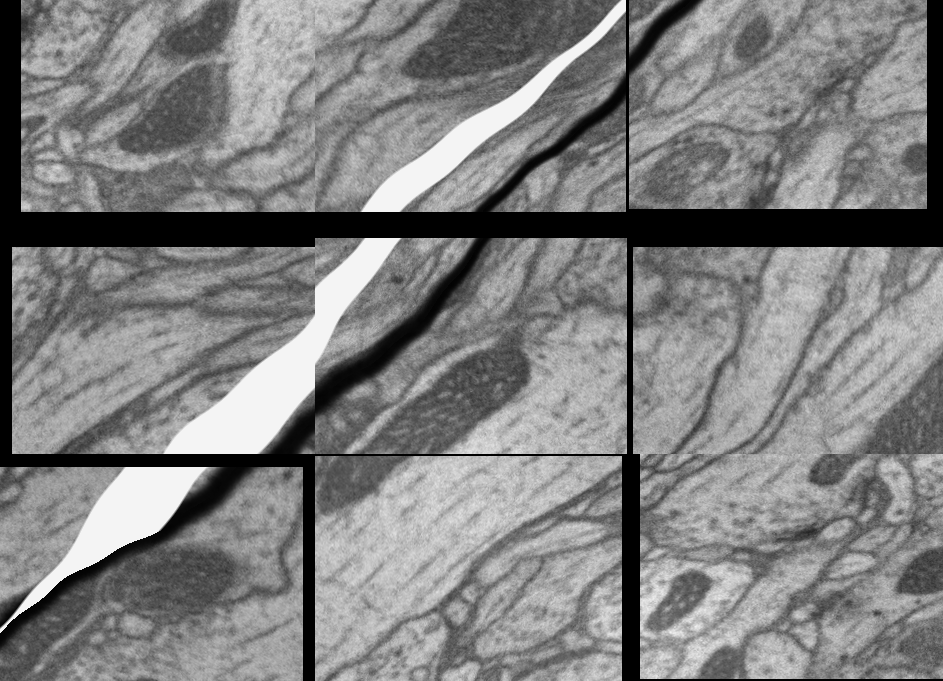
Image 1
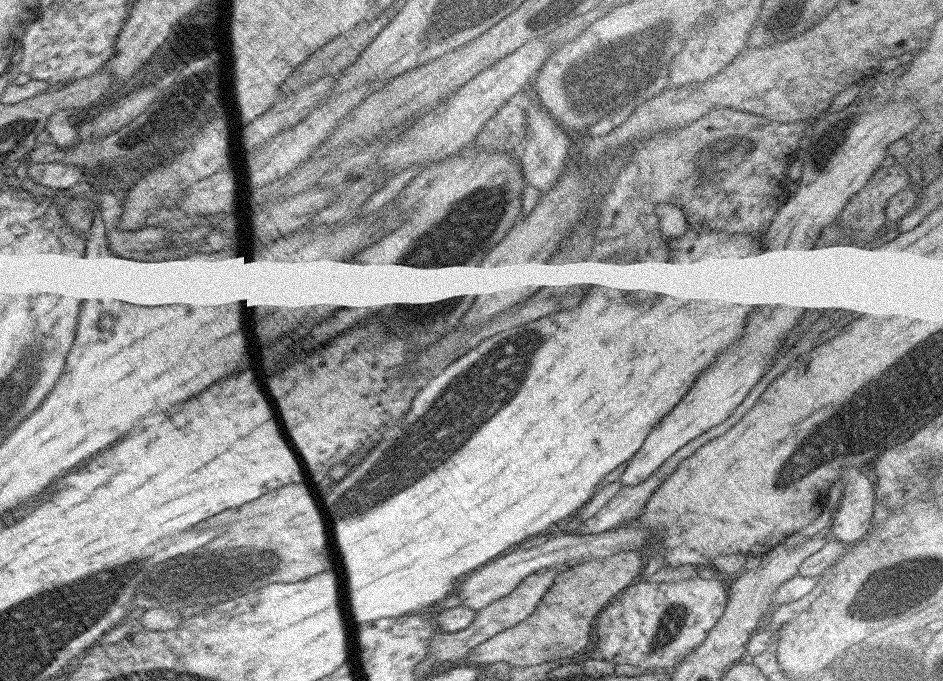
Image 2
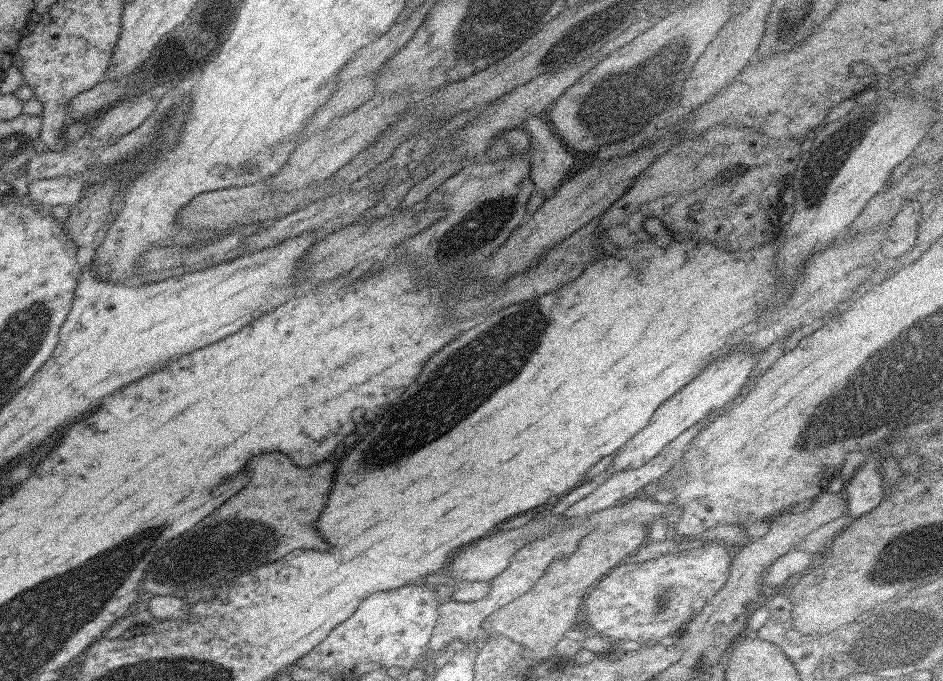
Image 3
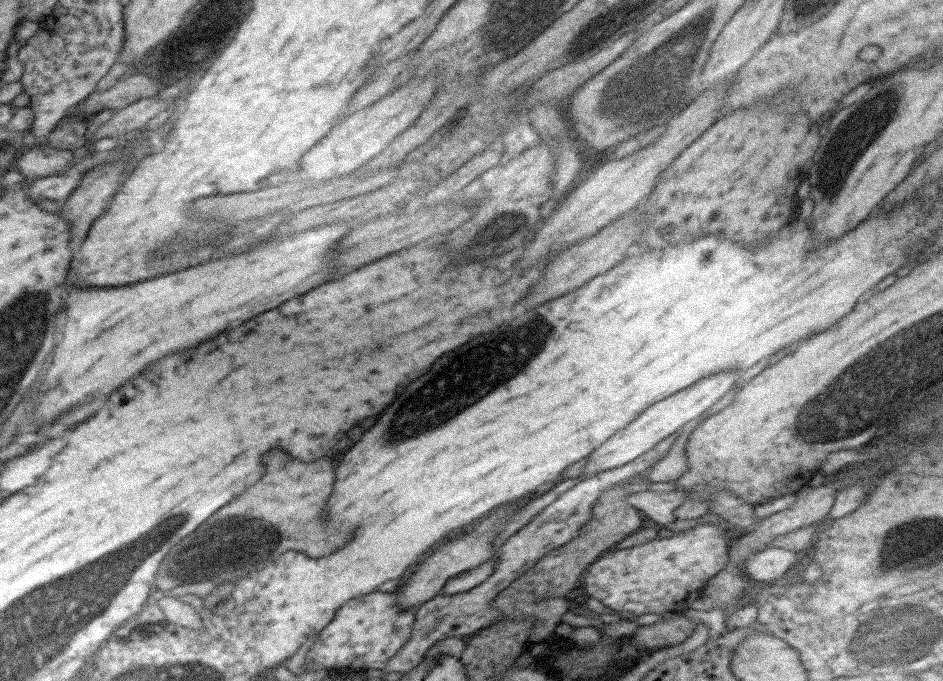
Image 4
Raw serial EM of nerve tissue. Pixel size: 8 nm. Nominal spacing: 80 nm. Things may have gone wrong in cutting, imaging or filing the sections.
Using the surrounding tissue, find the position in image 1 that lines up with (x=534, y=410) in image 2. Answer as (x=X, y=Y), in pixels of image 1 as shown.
(x=549, y=405)

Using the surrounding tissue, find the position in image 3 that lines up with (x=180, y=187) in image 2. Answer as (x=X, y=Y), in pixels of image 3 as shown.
(x=165, y=209)

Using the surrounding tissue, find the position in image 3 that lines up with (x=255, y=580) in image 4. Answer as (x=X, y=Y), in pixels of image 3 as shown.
(x=264, y=575)

